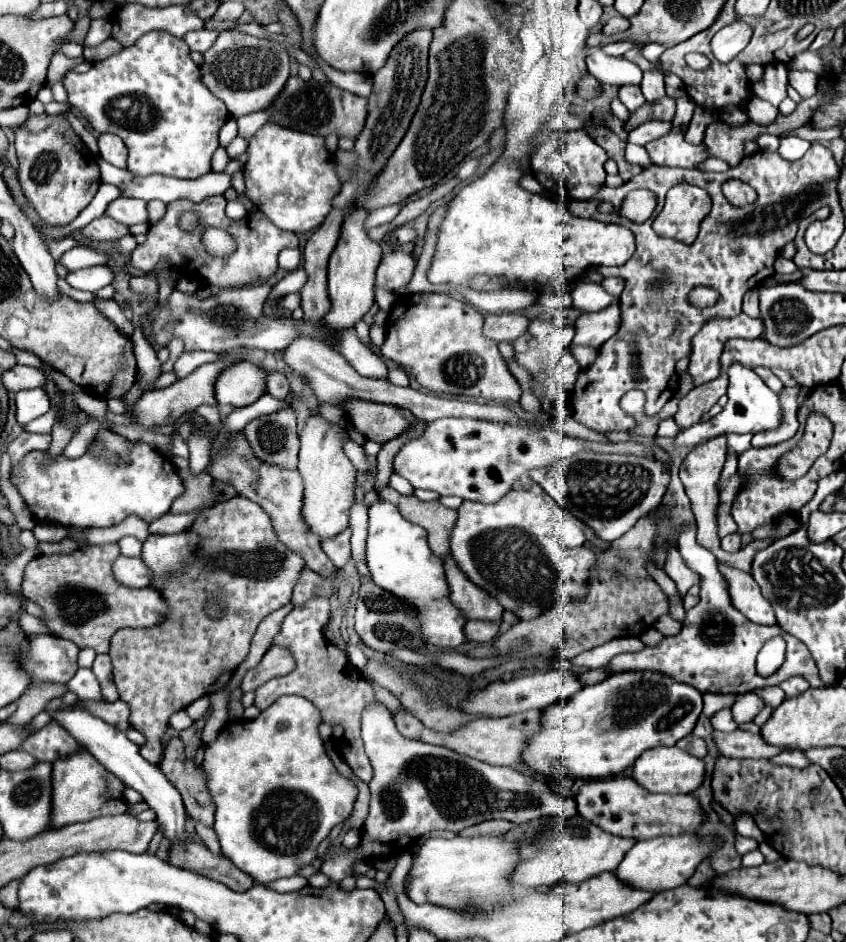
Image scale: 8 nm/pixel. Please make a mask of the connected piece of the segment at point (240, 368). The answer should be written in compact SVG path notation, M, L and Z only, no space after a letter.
M248 361L226 367L214 385L218 405L246 407L264 393L266 371Z

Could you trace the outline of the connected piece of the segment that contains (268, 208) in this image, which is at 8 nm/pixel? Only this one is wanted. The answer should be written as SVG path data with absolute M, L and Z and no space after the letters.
M266 123L250 139L244 179L248 199L276 227L292 233L306 233L320 227L332 209L332 199L342 187L334 157L324 145L324 137L288 131L274 123Z

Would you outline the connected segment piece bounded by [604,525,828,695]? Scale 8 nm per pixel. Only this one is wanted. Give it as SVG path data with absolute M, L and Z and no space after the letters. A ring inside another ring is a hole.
M692 525L692 527L686 527L678 539L678 549L684 555L684 561L688 563L688 567L696 569L698 575L702 577L700 603L686 613L684 629L680 631L680 635L664 637L664 641L658 647L644 649L640 653L620 653L620 655L612 657L608 661L608 665L604 665L604 669L610 675L620 673L620 671L664 673L664 675L670 675L678 683L696 687L702 693L732 691L730 695L742 695L742 693L764 689L770 685L780 685L782 681L786 681L794 675L804 677L810 683L810 687L828 687L818 677L816 663L808 655L808 649L804 647L804 643L800 643L798 639L792 639L792 635L784 635L784 631L780 631L778 625L764 627L764 625L756 625L756 623L744 619L744 615L740 615L732 607L732 603L728 603L728 591L724 591L724 579L718 571L718 561L708 549L698 545L696 533L698 533L698 527ZM774 635L782 635L788 643L786 645L786 663L780 665L780 669L776 673L772 673L770 677L760 677L756 673L756 655L764 647L764 643L768 639L772 639Z

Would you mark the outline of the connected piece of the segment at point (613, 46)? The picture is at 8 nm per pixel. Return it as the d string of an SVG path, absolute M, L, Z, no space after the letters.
M624 41L624 43L608 43L608 45L602 47L602 51L604 51L606 55L620 57L620 55L624 55L628 49L632 49L632 47L636 47L636 45L634 45L634 43L628 43L628 41Z

